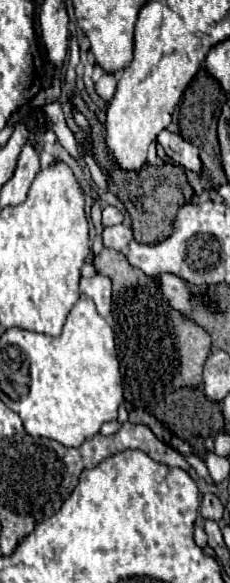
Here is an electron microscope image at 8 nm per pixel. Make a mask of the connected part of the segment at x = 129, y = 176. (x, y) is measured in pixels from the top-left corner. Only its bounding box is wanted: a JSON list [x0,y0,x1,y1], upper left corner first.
[93,143,193,245]

